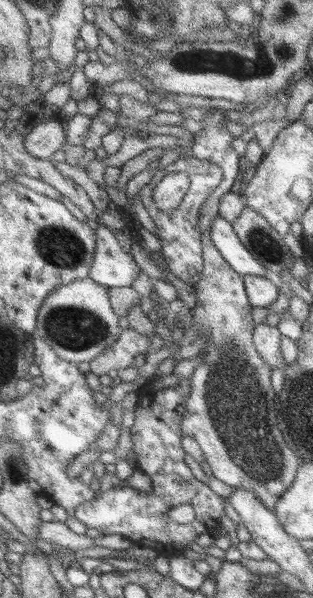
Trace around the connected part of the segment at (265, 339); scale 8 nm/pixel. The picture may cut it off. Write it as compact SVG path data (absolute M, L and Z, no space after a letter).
M267 319L253 328L251 341L263 363L271 369L282 367L284 361L279 353L280 333L274 325L274 320Z

